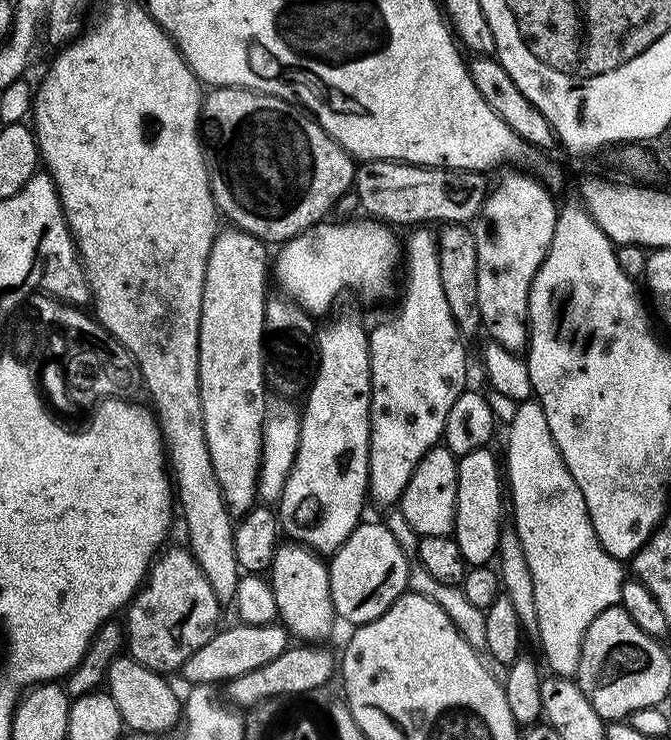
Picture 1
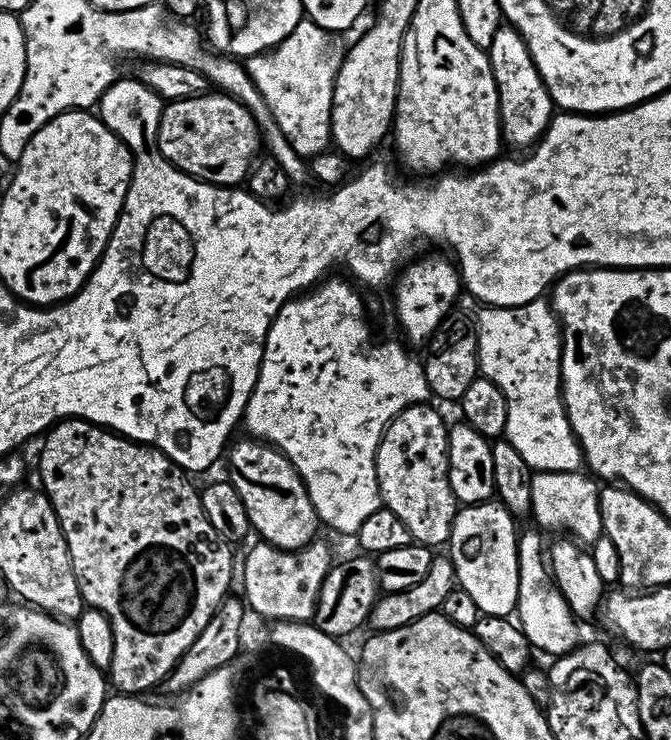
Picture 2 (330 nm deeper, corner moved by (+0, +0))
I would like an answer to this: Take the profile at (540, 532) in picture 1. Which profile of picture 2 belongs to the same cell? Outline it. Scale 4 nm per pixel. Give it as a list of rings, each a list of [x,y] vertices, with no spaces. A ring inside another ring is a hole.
[[[583,471],[536,472],[531,477],[531,515],[544,528],[561,528],[561,533],[571,534],[577,541],[591,542],[602,535],[602,514],[600,513],[600,488],[595,479],[587,480]]]

